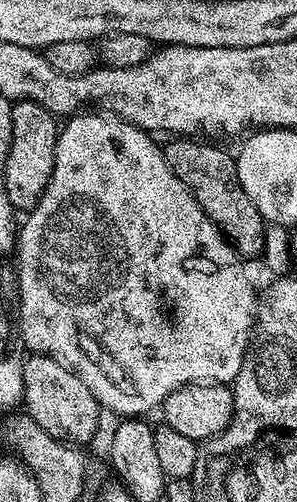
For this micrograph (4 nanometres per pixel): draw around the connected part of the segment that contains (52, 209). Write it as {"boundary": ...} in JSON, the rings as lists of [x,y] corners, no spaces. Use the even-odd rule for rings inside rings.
{"boundary":[[[84,110],[79,114],[72,114],[63,121],[62,127],[59,129],[56,137],[56,153],[54,154],[54,166],[52,167],[52,177],[48,179],[44,193],[40,195],[40,201],[36,203],[36,207],[27,213],[28,221],[21,223],[18,228],[18,253],[20,252],[20,272],[18,268],[18,288],[20,284],[20,320],[18,316],[18,340],[21,340],[29,349],[29,353],[37,356],[49,356],[58,361],[62,366],[66,366],[78,378],[82,378],[82,382],[86,382],[86,386],[90,390],[90,394],[94,394],[94,398],[100,404],[101,409],[105,413],[117,412],[120,418],[140,418],[144,412],[152,412],[163,405],[165,397],[169,396],[175,388],[185,386],[200,386],[205,382],[211,382],[216,386],[228,386],[236,379],[238,370],[244,361],[244,353],[248,351],[248,341],[250,333],[254,328],[254,321],[258,315],[258,296],[254,291],[252,293],[252,284],[248,281],[248,276],[244,273],[241,257],[237,256],[236,249],[225,240],[224,236],[213,226],[210,218],[206,218],[206,214],[202,210],[202,206],[198,206],[198,202],[190,194],[190,190],[186,190],[186,186],[182,186],[182,182],[178,182],[178,178],[174,174],[174,170],[170,170],[170,166],[166,166],[166,158],[164,157],[161,145],[155,144],[153,137],[144,129],[134,126],[125,120],[119,120],[114,115],[105,114],[100,110]]]}

